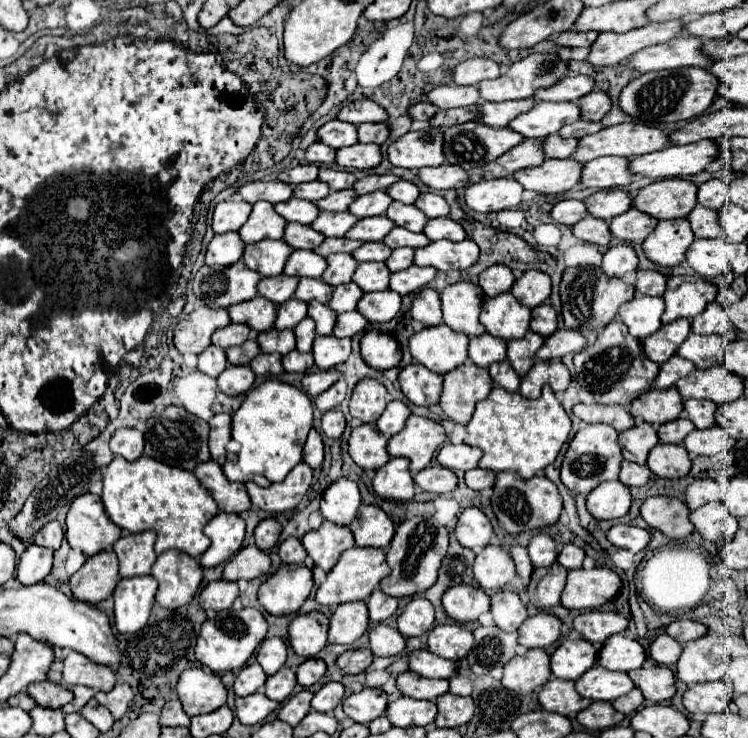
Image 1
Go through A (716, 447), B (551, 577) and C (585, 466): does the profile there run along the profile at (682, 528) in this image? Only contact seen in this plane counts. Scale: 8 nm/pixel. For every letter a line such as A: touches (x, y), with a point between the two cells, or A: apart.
A: apart
B: apart
C: apart

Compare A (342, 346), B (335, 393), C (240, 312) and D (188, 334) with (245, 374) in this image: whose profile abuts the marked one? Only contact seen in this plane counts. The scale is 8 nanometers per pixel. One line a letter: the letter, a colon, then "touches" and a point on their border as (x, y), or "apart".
A: apart
B: apart
C: apart
D: apart

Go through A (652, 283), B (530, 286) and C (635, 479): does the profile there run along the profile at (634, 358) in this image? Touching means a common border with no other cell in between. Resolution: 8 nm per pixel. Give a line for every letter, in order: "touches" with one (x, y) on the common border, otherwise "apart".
A: apart
B: apart
C: apart

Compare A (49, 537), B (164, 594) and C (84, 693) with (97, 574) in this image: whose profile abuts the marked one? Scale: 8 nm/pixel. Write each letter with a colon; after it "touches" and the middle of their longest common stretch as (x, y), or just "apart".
A: apart
B: apart
C: apart

